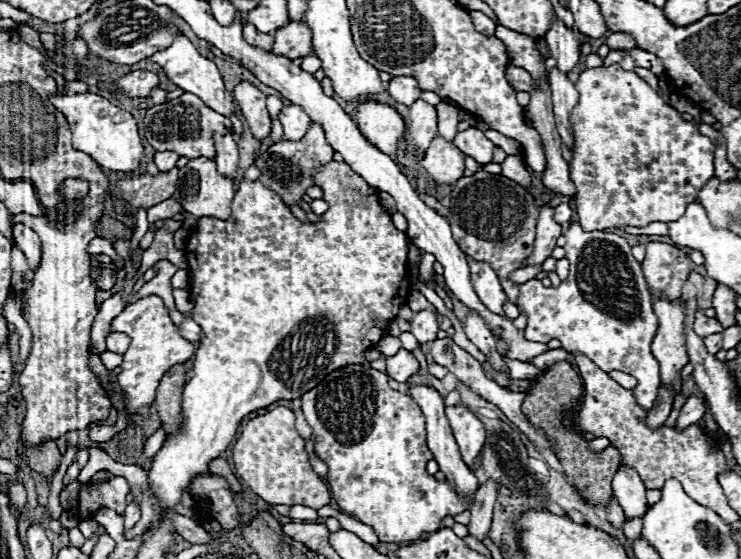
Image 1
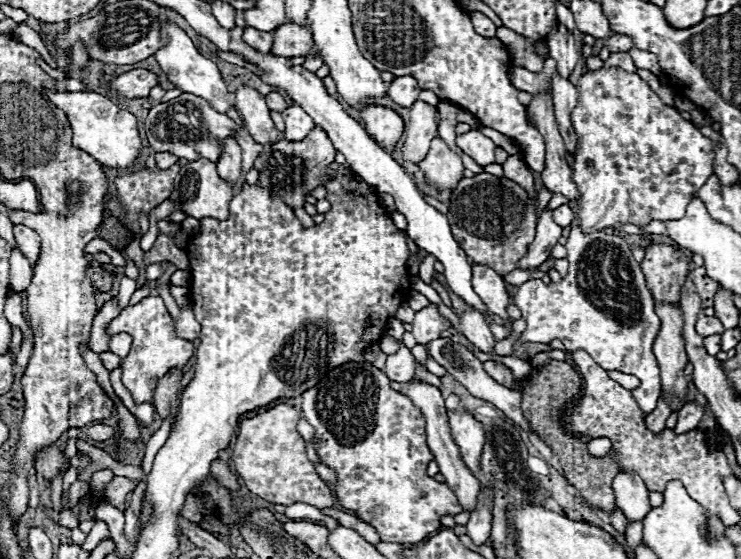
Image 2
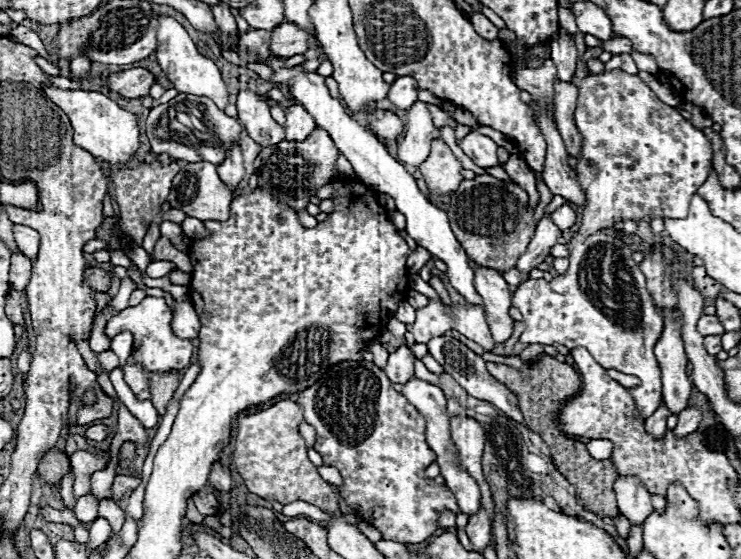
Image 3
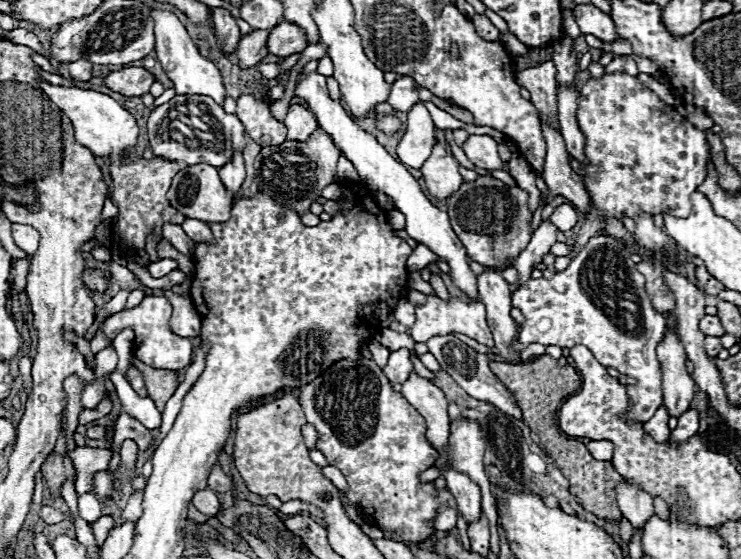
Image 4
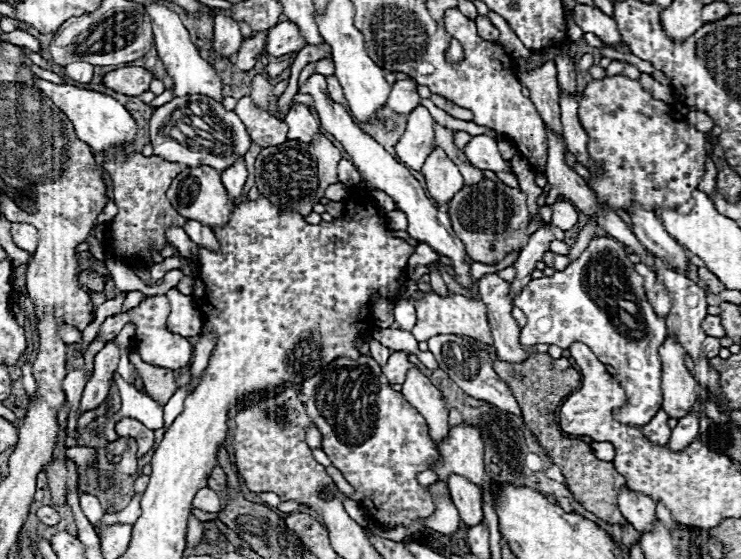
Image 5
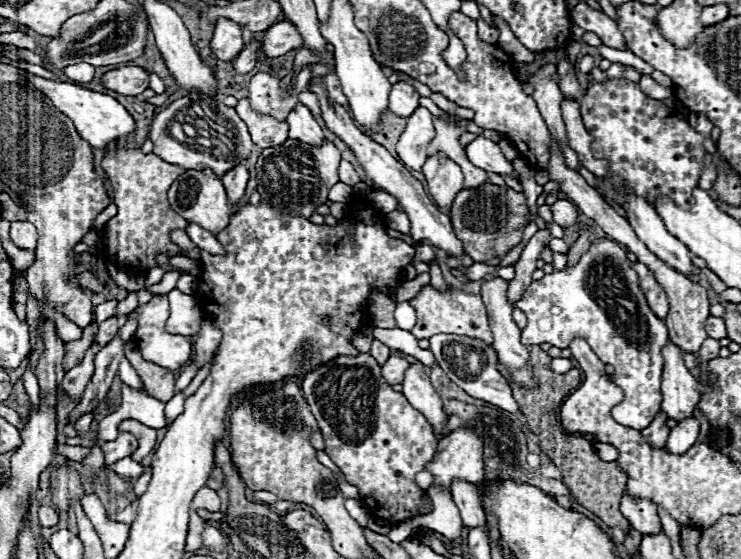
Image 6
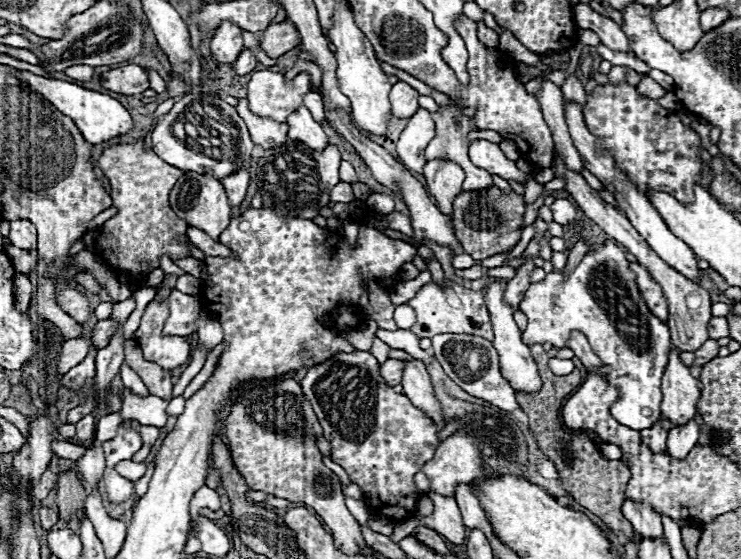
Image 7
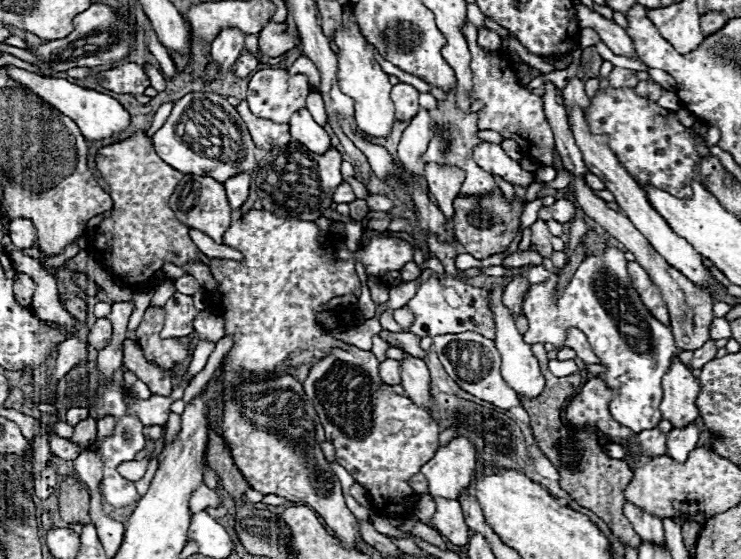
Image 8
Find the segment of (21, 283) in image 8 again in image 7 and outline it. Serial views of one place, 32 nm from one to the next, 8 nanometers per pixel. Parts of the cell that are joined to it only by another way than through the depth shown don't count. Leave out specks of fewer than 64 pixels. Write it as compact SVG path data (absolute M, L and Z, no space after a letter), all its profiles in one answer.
M16 273L13 280L14 284L14 298L16 298L16 304L18 304L18 310L21 314L25 314L28 310L28 304L30 304L30 298L32 298L32 284L28 280L28 275Z

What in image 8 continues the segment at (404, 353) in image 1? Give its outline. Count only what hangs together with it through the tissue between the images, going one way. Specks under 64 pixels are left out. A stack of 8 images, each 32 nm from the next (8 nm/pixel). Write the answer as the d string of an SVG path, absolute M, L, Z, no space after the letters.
M388 358L388 360L380 362L378 372L380 372L380 378L382 378L384 384L388 384L388 386L400 384L400 362L398 360Z

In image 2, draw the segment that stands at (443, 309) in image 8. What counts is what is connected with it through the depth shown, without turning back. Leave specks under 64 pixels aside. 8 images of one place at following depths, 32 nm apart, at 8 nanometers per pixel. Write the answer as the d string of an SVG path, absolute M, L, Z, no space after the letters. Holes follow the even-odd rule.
M430 304L416 312L412 322L412 334L418 344L428 344L430 340L438 338L446 328L454 328L454 324L446 324L448 320L440 314L436 304ZM470 308L470 310L462 312L458 316L458 328L482 352L488 352L488 354L494 352L496 340L492 338L492 332L490 332L490 328L488 328L486 318L482 316L482 312L478 312L476 308Z

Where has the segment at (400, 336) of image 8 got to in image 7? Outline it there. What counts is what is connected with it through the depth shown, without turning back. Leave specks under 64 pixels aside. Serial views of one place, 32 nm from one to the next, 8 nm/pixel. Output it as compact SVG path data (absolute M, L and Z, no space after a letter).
M378 330L376 332L376 336L382 340L382 342L386 342L390 348L398 348L398 350L404 350L404 352L408 352L412 358L418 358L418 360L422 360L422 362L426 362L426 364L430 364L430 352L426 352L426 350L422 350L420 346L418 346L418 336L414 336L410 330Z

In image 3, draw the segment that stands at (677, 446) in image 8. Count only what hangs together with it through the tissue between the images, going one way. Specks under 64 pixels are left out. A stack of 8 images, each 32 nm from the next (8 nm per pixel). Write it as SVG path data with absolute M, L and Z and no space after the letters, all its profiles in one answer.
M688 406L686 410L682 410L678 414L678 426L674 428L674 436L676 438L686 438L690 436L692 432L698 430L698 422L702 420L702 412L698 408L692 408Z

